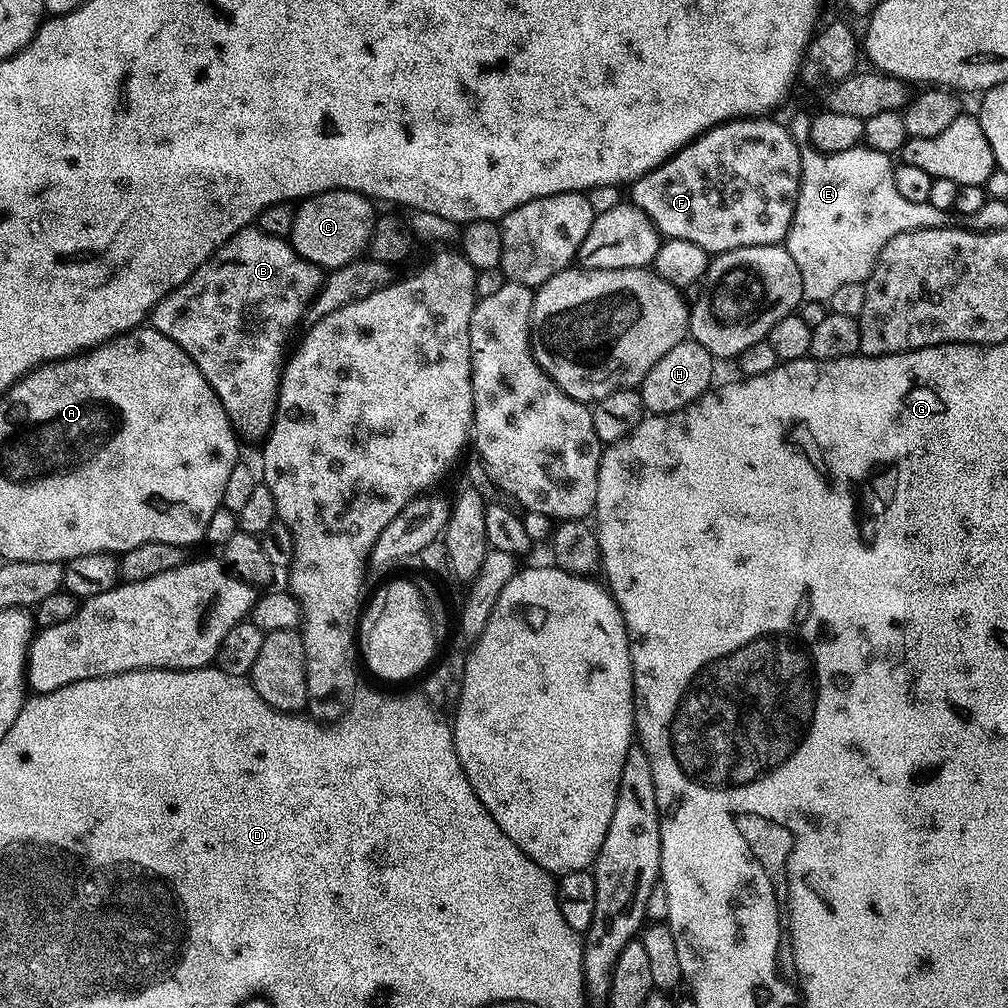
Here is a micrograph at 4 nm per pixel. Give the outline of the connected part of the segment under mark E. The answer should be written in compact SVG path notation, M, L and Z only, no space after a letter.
M813 146L801 147L800 189L788 227L786 247L790 258L794 258L794 266L798 266L798 274L802 274L804 300L828 302L835 292L843 290L844 284L863 285L890 238L898 238L898 234L919 228L936 228L936 222L946 222L946 214L938 214L928 202L910 202L898 194L893 167L894 160L889 153L876 152L867 146L841 152L820 152Z

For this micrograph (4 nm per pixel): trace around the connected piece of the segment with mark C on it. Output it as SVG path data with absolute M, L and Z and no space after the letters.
M341 188L319 192L316 196L305 196L295 205L291 246L298 255L316 264L321 270L341 268L367 249L374 223L372 207L374 204L369 197Z

